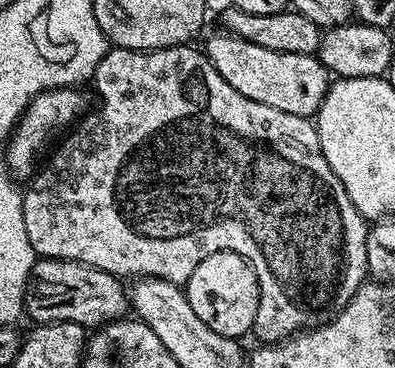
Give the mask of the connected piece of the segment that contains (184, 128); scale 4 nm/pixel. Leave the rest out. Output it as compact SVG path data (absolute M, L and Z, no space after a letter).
M194 46L158 48L155 52L111 47L96 66L93 84L98 91L98 113L94 113L94 110L87 111L77 121L76 127L69 133L71 136L53 149L54 157L52 152L49 159L37 169L36 175L29 181L30 189L25 189L22 197L24 230L28 230L28 242L32 242L35 257L80 262L119 278L151 276L174 284L174 276L178 276L178 260L204 262L202 244L230 244L230 252L244 257L258 279L258 309L252 336L262 344L276 344L279 340L287 340L289 336L297 336L303 330L327 324L334 319L335 312L348 306L352 294L356 294L359 286L367 283L368 224L362 219L356 206L352 206L352 198L348 198L348 190L344 190L332 166L328 166L328 158L324 158L324 150L320 146L318 129L313 119L284 114L284 110L264 106L264 102L252 102L252 98L244 98L240 90L232 90L232 86L228 86L228 82L220 78L216 66L212 66L205 51L198 49L197 52Z

